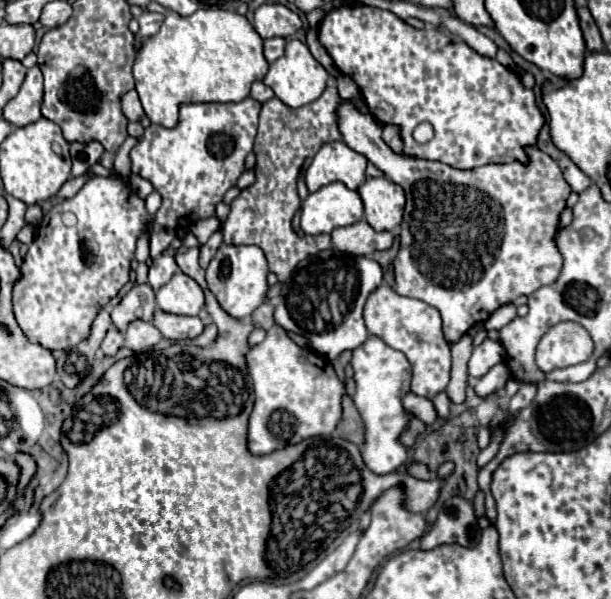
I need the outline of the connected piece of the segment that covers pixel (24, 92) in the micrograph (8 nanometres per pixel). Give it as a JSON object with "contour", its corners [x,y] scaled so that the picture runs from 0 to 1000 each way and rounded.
{"contour":[[[57,109],[44,119],[44,129],[28,162],[21,162],[8,175],[5,199],[21,205],[25,212],[44,212],[47,205],[57,205],[61,199],[67,199],[67,165],[70,165],[70,132],[67,115]]]}

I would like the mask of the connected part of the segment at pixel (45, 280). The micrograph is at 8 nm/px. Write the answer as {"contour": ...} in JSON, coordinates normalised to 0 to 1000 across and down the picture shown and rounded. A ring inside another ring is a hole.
{"contour":[[[149,295],[123,329],[106,332],[77,352],[61,379],[57,402],[38,429],[34,466],[21,479],[21,519],[41,563],[80,586],[113,583],[139,569],[159,519],[172,516],[211,469],[221,402],[241,372],[244,359],[237,352],[237,336],[191,295]]]}

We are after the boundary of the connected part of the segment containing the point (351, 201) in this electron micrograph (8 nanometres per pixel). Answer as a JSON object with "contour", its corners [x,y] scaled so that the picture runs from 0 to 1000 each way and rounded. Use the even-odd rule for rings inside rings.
{"contour":[[[561,306],[525,312],[496,336],[493,382],[502,392],[542,389],[552,379],[568,379],[594,366],[597,346],[584,319],[571,319]]]}

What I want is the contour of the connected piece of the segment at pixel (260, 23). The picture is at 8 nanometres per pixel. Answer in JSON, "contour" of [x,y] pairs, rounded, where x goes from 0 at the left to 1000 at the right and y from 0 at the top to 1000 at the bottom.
{"contour":[[[434,5],[417,18],[414,45],[427,65],[476,62],[496,45],[496,35],[486,22],[457,5]]]}

